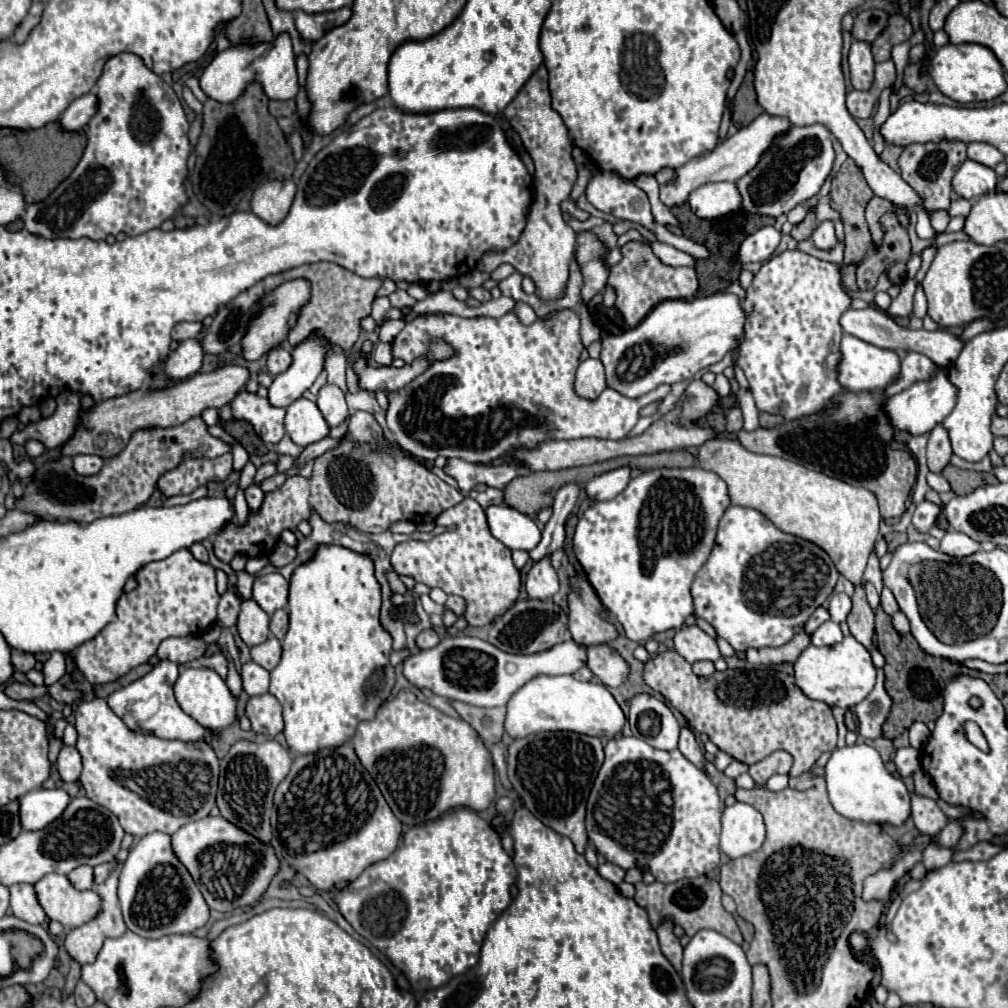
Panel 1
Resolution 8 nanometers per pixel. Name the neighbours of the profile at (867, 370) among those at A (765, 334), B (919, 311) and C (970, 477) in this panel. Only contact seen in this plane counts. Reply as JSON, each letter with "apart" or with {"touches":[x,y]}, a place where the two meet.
{"A":{"touches":[838,365]},"B":"apart","C":"apart"}

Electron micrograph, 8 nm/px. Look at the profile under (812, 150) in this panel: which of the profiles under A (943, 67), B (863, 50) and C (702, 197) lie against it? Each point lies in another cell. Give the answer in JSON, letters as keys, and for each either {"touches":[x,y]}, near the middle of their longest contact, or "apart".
{"A":"apart","B":"apart","C":{"touches":[738,193]}}

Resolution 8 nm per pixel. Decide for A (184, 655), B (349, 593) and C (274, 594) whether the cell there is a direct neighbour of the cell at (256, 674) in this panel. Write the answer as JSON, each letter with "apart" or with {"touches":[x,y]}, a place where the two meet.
{"A":"apart","B":{"touches":[269,681]},"C":"apart"}

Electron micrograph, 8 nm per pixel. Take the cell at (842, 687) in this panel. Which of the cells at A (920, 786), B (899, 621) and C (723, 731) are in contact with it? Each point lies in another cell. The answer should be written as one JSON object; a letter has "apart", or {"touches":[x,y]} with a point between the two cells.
{"A":"apart","B":"apart","C":{"touches":[809,696]}}

